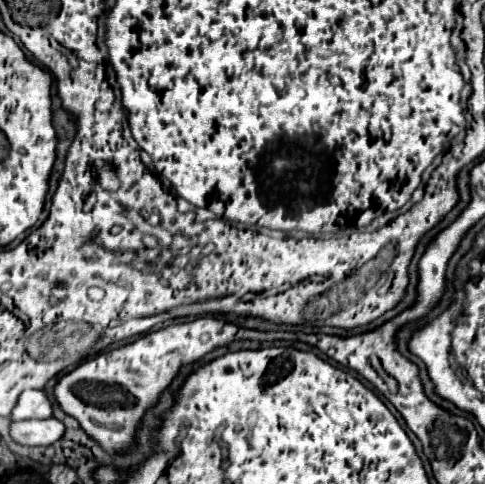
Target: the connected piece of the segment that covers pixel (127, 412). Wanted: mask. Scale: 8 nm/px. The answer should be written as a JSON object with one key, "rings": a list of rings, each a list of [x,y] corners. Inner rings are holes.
{"rings":[[[210,316],[196,318],[192,322],[170,324],[162,330],[148,332],[130,344],[102,352],[96,358],[82,362],[56,382],[52,396],[64,414],[76,418],[80,426],[106,450],[126,450],[130,444],[134,444],[136,424],[140,422],[142,414],[146,408],[156,404],[156,398],[164,388],[168,388],[182,364],[192,364],[204,354],[218,346],[226,346],[232,340],[246,338],[264,342],[270,340],[272,334],[274,332],[236,328],[230,322]]]}

